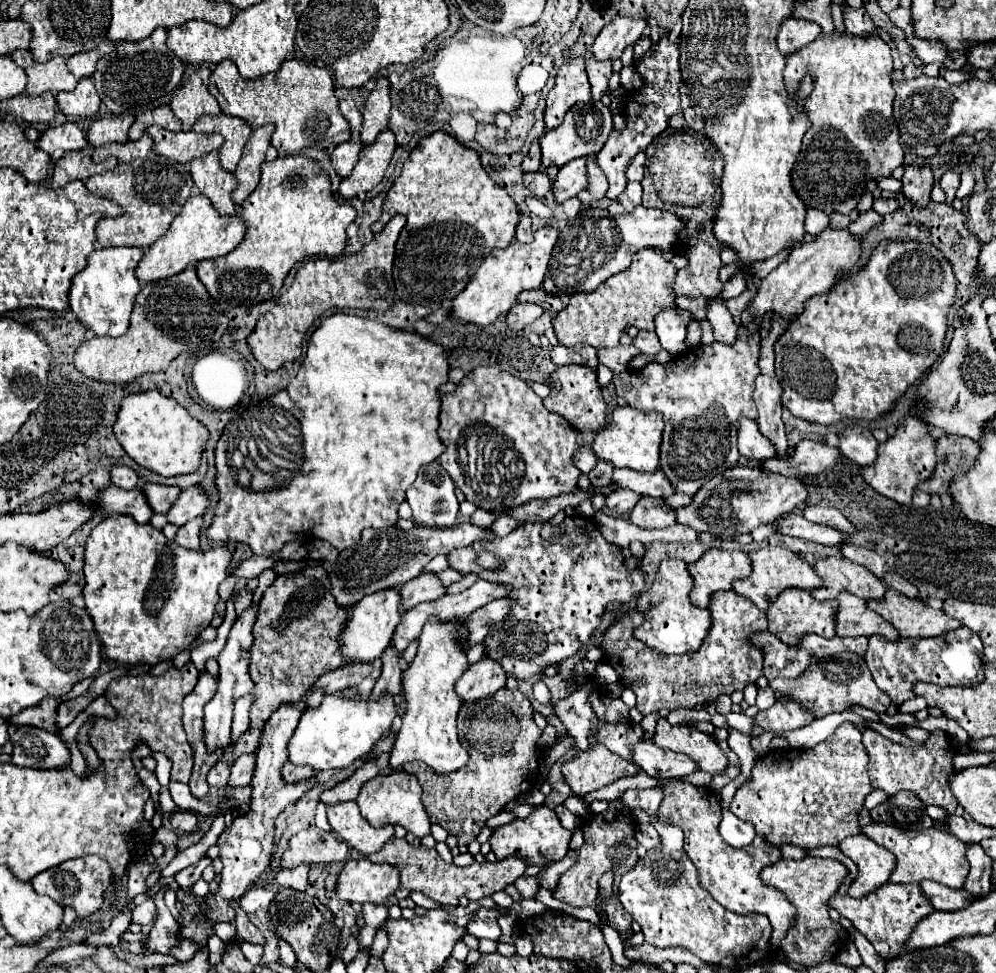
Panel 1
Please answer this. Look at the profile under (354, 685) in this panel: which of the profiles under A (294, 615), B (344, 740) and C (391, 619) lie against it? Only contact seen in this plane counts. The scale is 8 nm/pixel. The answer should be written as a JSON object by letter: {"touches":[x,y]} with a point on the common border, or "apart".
{"A":{"touches":[325,673]},"B":{"touches":[347,697]},"C":{"touches":[362,662]}}

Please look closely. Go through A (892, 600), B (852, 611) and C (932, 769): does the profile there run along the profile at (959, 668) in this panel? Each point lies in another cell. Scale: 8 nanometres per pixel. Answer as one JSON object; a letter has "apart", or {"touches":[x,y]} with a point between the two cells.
{"A":{"touches":[931,637]},"B":{"touches":[885,638]},"C":"apart"}

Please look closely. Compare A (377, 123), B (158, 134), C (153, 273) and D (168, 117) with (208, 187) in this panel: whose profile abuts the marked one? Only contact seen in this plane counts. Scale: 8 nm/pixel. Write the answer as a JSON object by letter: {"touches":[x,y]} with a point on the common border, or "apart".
{"A":"apart","B":{"touches":[202,155]},"C":{"touches":[213,204]},"D":"apart"}

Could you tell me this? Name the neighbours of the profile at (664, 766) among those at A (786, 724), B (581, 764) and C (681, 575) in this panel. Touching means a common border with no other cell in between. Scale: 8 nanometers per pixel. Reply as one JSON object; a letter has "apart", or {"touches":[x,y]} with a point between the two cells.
{"A":"apart","B":{"touches":[634,763]},"C":"apart"}

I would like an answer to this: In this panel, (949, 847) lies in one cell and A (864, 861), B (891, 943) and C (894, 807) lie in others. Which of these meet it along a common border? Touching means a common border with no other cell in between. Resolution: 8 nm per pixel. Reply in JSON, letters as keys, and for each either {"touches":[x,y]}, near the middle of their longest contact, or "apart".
{"A":{"touches":[885,848]},"B":{"touches":[904,883]},"C":{"touches":[902,828]}}

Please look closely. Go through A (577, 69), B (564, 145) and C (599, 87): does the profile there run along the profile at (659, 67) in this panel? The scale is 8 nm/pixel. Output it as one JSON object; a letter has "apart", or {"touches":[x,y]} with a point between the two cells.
{"A":"apart","B":{"touches":[605,143]},"C":"apart"}

